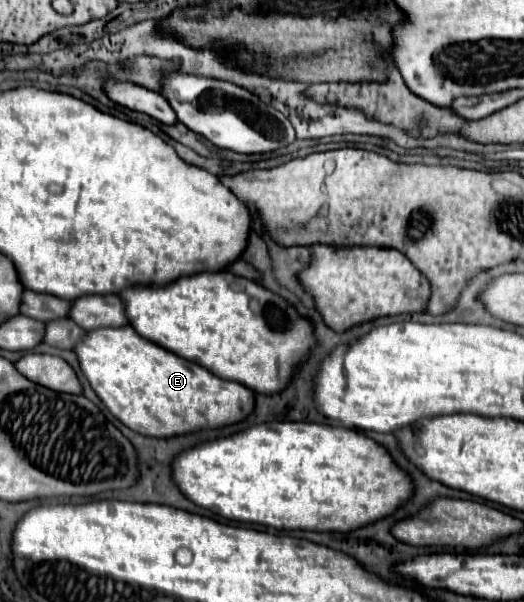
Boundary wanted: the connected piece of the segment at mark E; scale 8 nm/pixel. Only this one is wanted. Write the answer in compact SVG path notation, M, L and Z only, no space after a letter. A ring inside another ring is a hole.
M131 325L123 327L101 327L87 331L77 343L75 343L75 355L79 359L81 371L87 377L91 389L97 393L97 397L105 403L105 407L129 429L149 435L149 437L171 437L171 435L183 435L195 429L203 427L223 427L229 423L235 423L251 413L253 409L253 391L237 381L227 381L205 367L185 361L179 355L143 339L135 333Z

